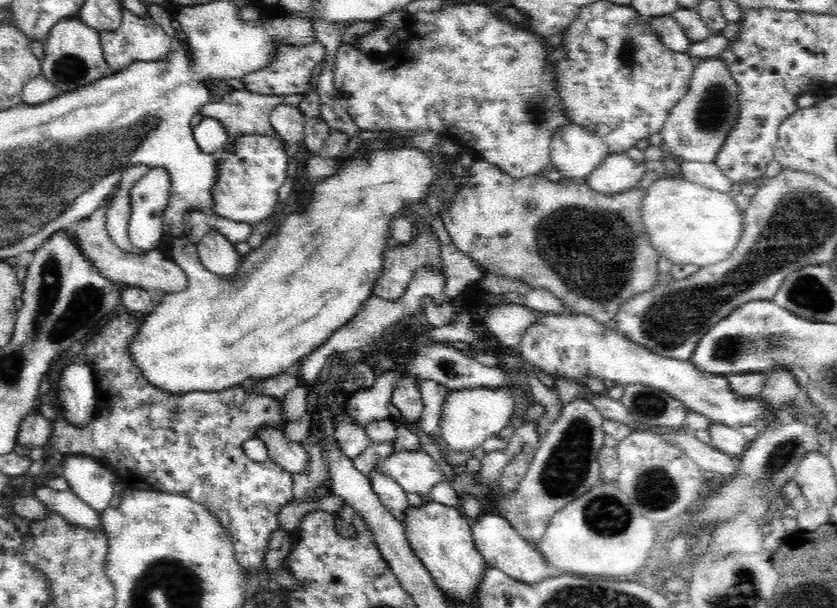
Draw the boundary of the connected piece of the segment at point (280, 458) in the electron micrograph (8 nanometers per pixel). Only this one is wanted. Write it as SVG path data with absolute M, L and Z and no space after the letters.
M262 426L254 437L267 445L269 460L292 474L306 474L310 468L310 453L302 447L302 442L290 441L283 430L279 426Z

